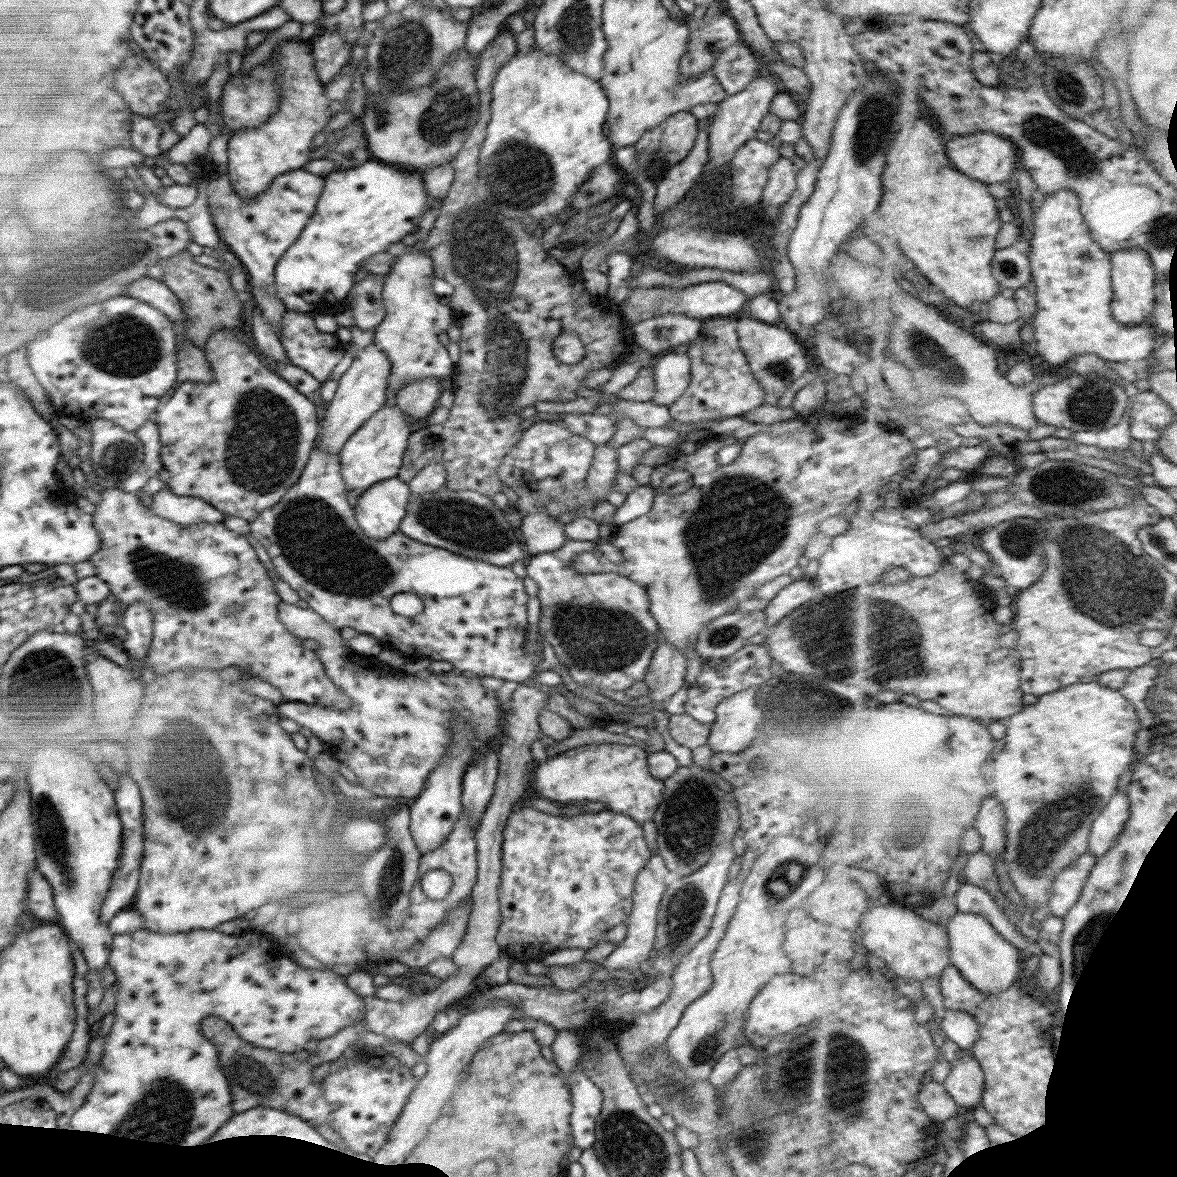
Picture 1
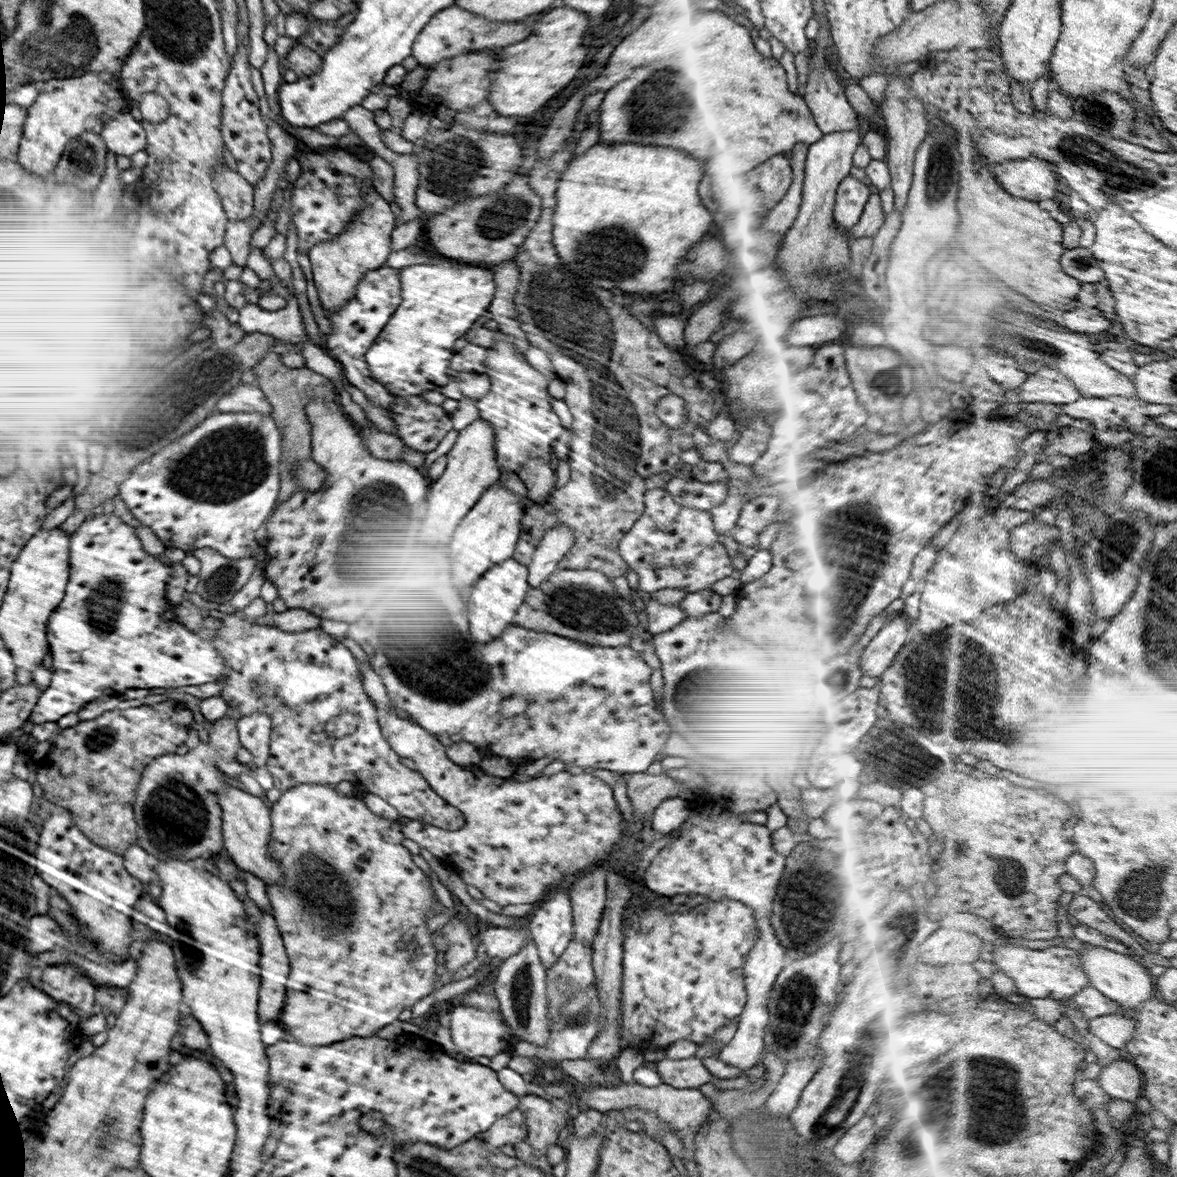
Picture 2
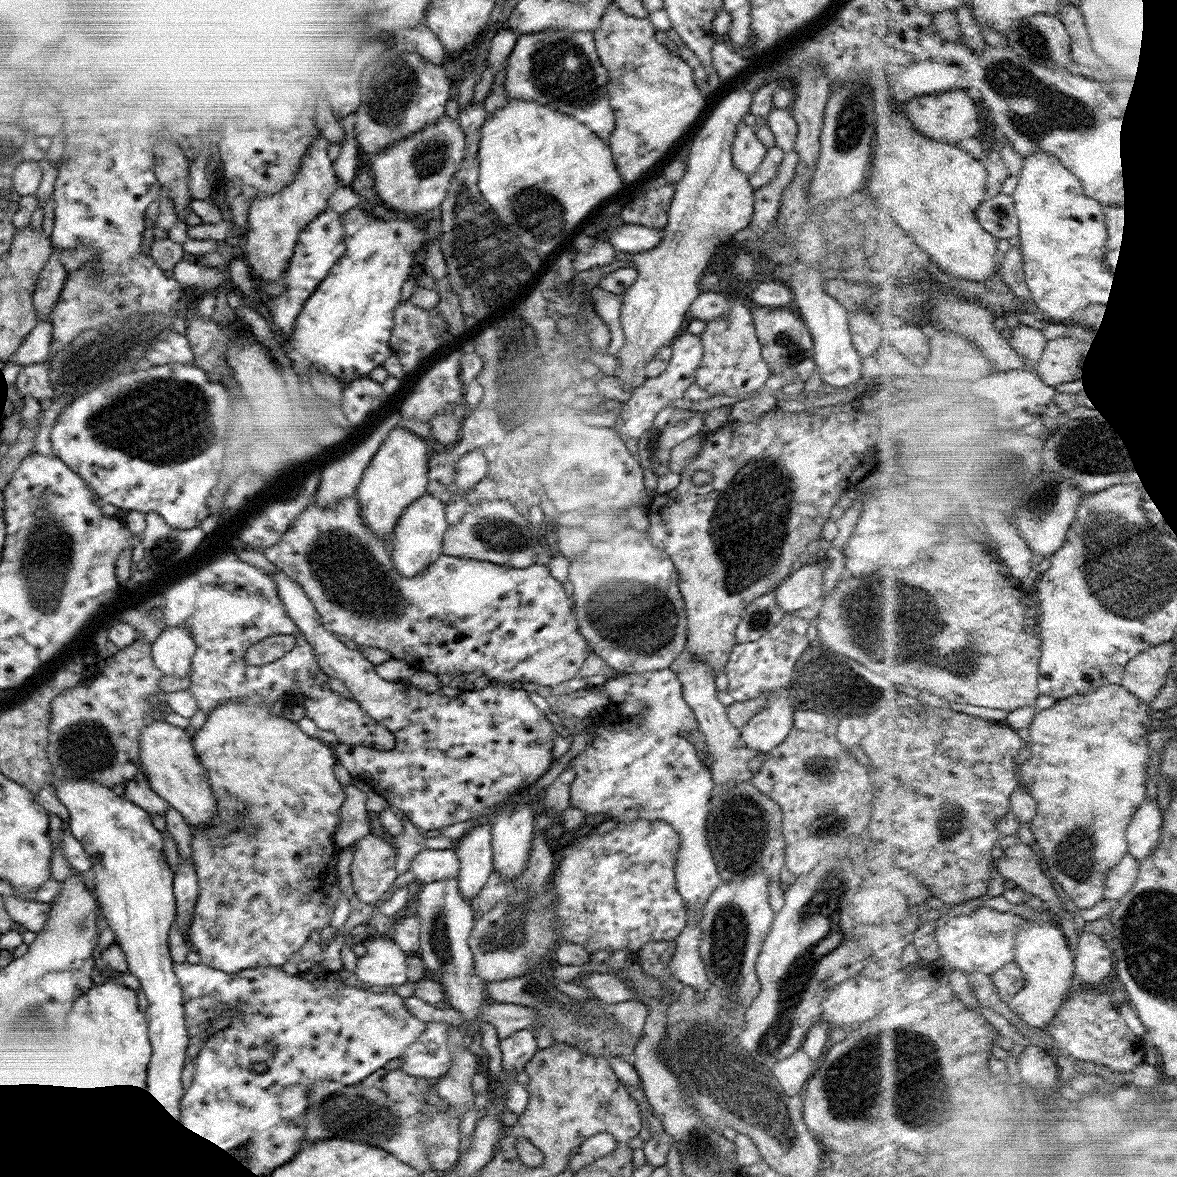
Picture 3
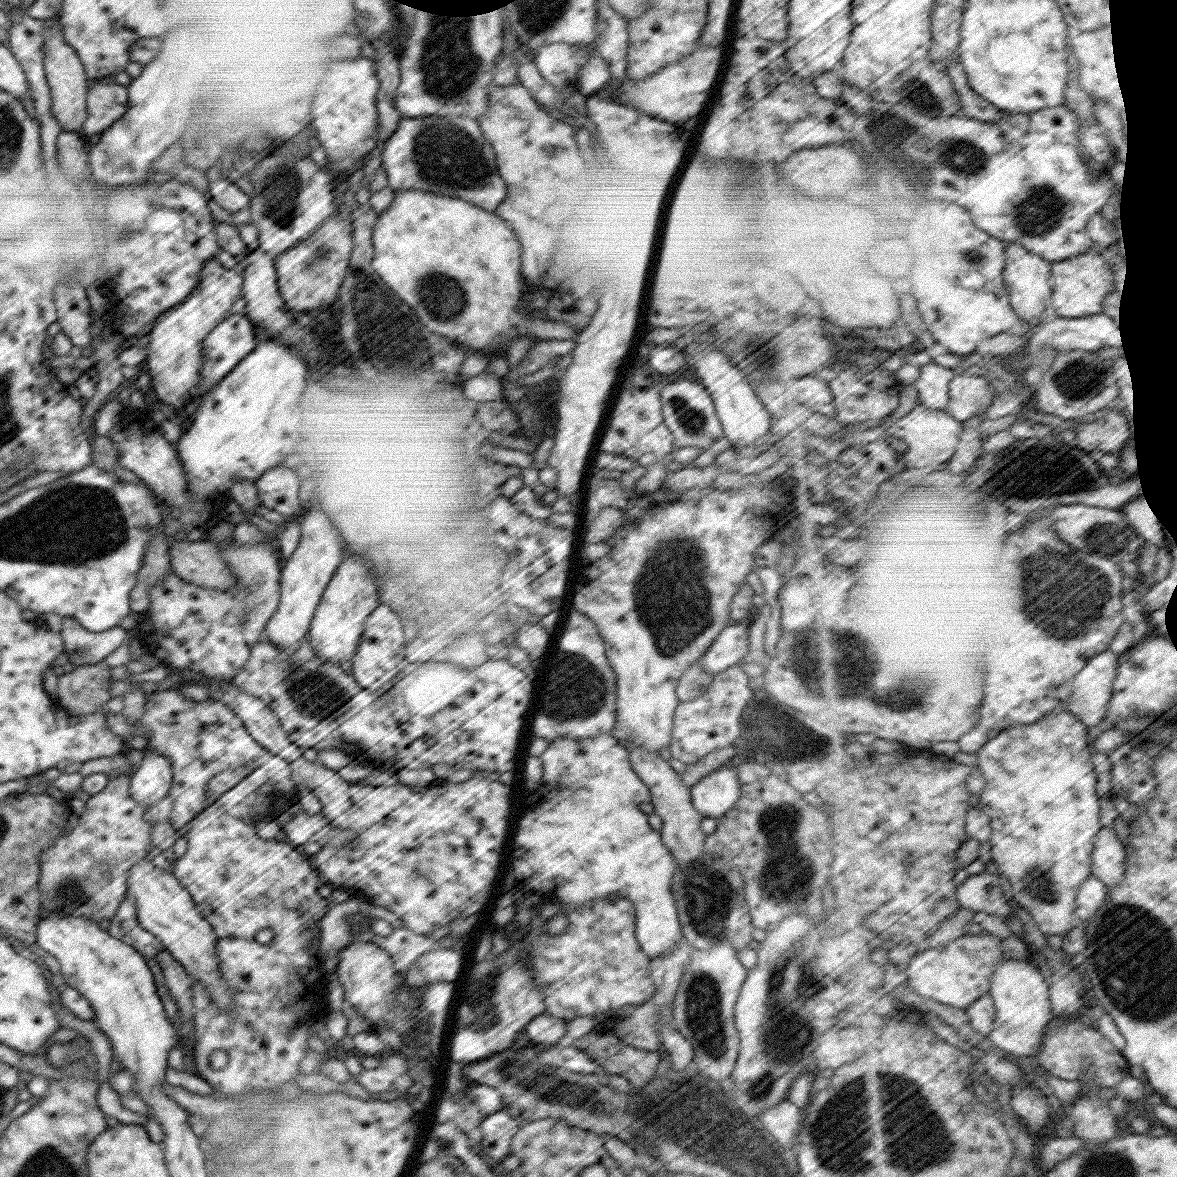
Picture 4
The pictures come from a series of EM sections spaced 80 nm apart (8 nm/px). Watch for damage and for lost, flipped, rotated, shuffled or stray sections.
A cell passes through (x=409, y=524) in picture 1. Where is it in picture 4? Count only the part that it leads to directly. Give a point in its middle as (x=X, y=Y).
(x=457, y=638)

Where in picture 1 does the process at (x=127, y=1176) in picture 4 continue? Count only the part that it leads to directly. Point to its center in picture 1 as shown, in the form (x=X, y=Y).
(x=31, y=1013)

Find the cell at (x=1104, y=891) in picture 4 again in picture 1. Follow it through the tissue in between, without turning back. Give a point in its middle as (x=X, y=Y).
(x=1069, y=889)

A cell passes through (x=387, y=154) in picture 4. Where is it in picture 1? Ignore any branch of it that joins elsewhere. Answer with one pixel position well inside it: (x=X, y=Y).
(x=569, y=20)

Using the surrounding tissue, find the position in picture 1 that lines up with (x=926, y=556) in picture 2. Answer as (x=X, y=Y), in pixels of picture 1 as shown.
(x=820, y=538)

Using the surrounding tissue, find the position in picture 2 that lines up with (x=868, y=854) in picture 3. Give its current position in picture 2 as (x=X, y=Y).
(x=933, y=907)

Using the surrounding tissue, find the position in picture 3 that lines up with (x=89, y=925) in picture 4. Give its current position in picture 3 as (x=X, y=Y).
(x=105, y=782)

